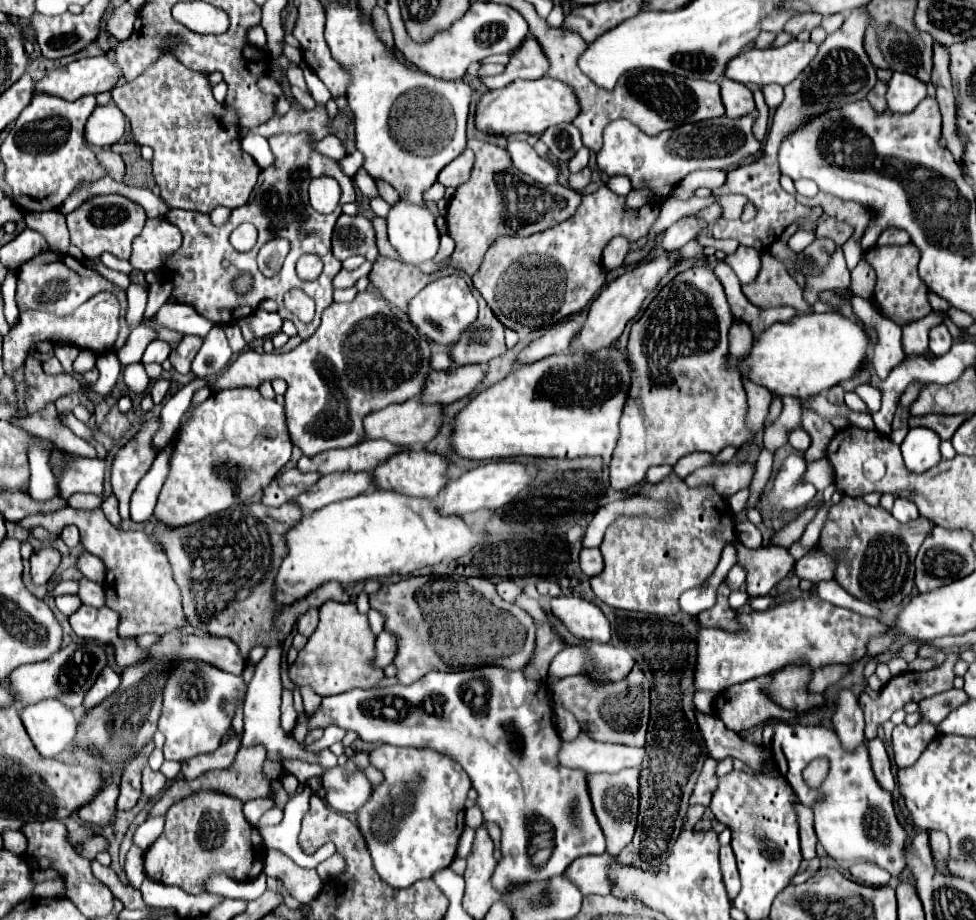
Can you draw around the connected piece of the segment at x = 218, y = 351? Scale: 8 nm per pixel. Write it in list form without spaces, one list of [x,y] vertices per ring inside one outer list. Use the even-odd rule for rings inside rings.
[[[216,325],[204,337],[204,345],[192,363],[192,373],[196,373],[196,377],[218,375],[220,371],[224,371],[230,359],[232,359],[232,349],[226,339],[224,328]]]

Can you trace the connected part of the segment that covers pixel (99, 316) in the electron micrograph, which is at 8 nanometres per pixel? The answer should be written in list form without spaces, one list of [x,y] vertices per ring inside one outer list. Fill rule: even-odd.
[[[102,291],[90,297],[84,305],[80,305],[72,315],[66,315],[66,317],[48,313],[48,311],[26,309],[20,315],[18,327],[10,331],[10,337],[4,337],[4,369],[6,373],[10,373],[12,369],[20,367],[26,359],[28,347],[34,341],[46,341],[54,337],[60,337],[60,343],[70,343],[74,347],[88,349],[88,351],[94,351],[96,355],[102,355],[114,347],[118,339],[118,331],[120,331],[120,303],[116,293],[110,293],[110,291]]]

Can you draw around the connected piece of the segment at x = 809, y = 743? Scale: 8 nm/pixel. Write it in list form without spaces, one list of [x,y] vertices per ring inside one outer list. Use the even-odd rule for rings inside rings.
[[[776,723],[770,749],[776,771],[792,785],[794,793],[804,805],[812,805],[814,831],[820,845],[826,849],[828,857],[850,863],[868,861],[876,867],[886,869],[892,877],[902,875],[902,871],[906,869],[904,847],[908,835],[896,819],[892,793],[882,789],[872,773],[866,743],[858,745],[858,749],[854,751],[846,751],[840,745],[838,735],[828,727]],[[814,759],[830,761],[830,771],[822,781],[820,789],[812,789],[802,777],[802,771]],[[820,793],[826,795],[826,801],[816,803],[816,797]]]

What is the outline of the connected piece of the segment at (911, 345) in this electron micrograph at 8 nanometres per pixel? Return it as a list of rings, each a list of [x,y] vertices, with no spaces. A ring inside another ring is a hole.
[[[934,311],[920,321],[912,321],[902,327],[902,347],[904,353],[926,353],[928,351],[928,333],[932,327],[944,323],[944,313]]]

